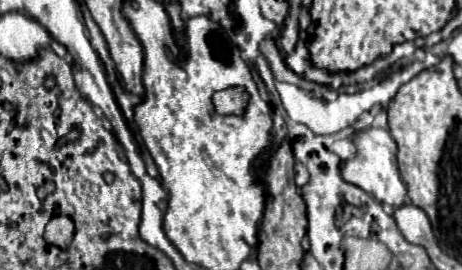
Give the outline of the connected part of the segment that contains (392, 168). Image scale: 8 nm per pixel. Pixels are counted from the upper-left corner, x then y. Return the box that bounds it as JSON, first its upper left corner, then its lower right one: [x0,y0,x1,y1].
[340,127,406,207]

